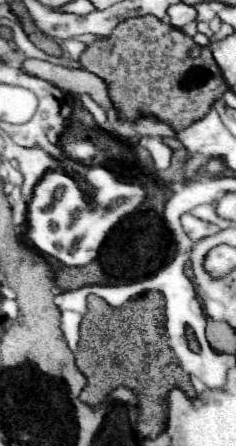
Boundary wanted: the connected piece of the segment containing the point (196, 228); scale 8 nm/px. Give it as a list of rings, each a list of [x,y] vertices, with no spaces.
[[[188,214],[188,220],[182,220],[182,226],[188,232],[188,236],[194,238],[194,240],[206,236],[206,222],[196,218],[196,216],[192,216],[192,214]]]

